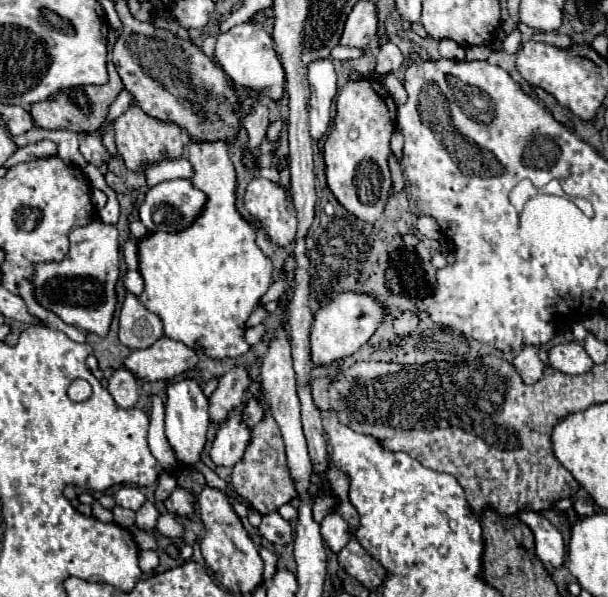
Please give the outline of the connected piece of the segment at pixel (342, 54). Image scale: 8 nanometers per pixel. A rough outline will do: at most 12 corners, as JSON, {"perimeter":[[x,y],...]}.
{"perimeter":[[336,46],[332,56],[338,60],[356,60],[364,52],[358,48]]}

